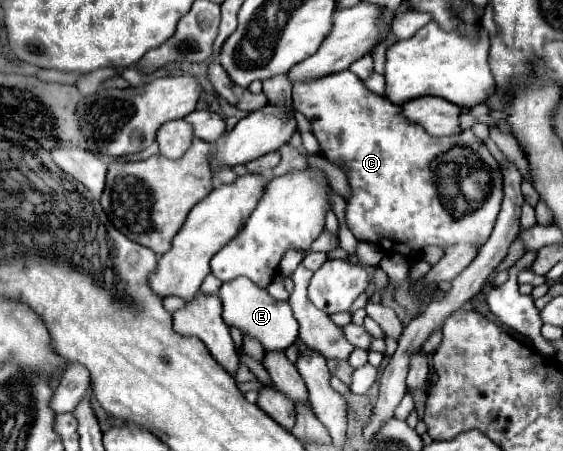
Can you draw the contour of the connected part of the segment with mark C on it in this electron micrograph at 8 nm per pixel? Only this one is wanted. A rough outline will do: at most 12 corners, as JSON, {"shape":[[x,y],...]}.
{"shape":[[352,71],[292,87],[320,155],[350,183],[358,241],[411,259],[484,245],[502,203],[452,215],[432,137]]}

